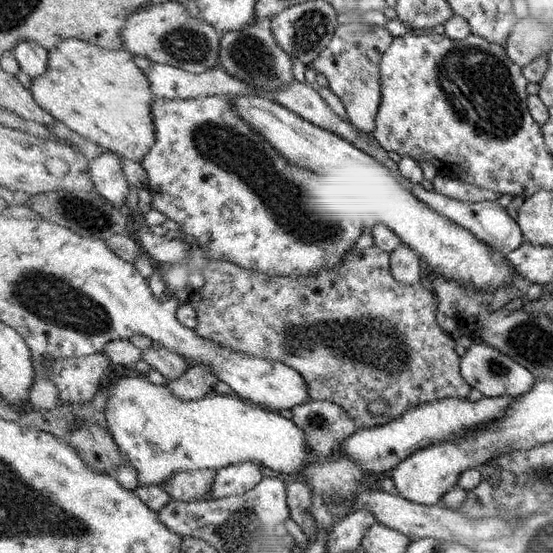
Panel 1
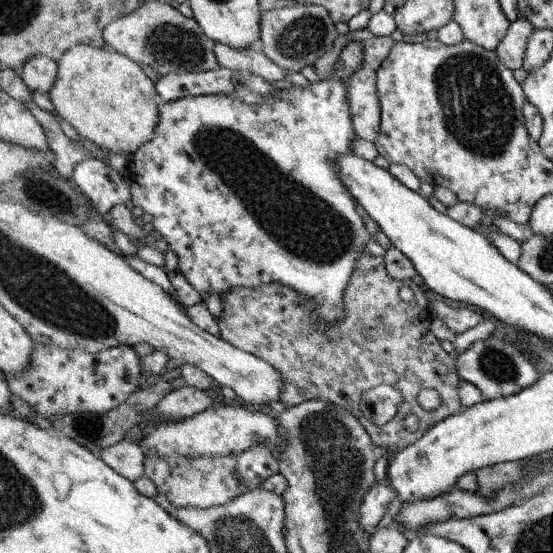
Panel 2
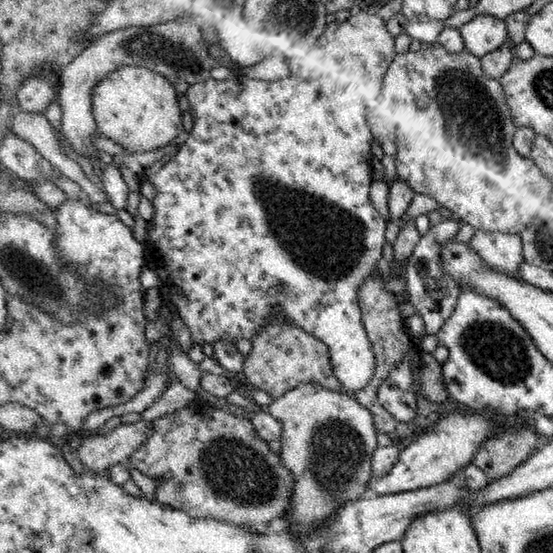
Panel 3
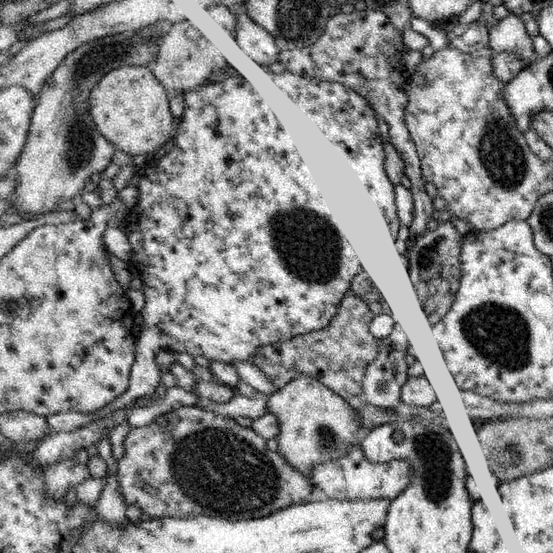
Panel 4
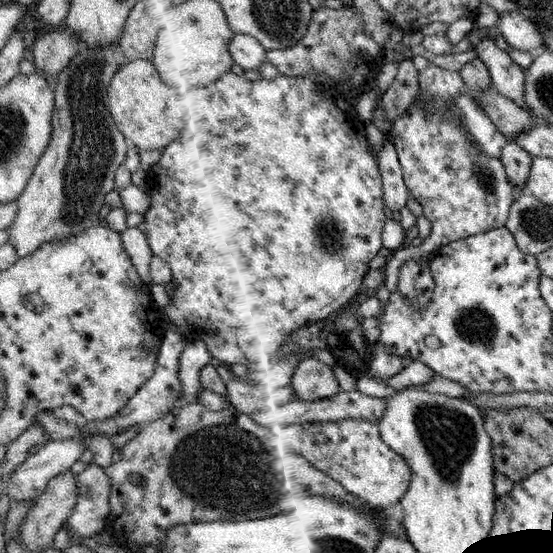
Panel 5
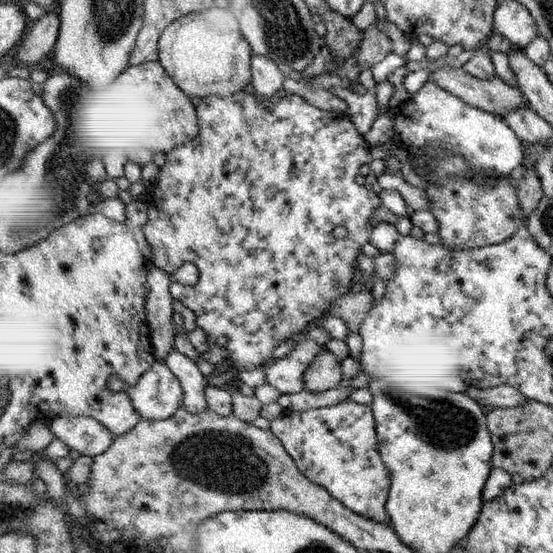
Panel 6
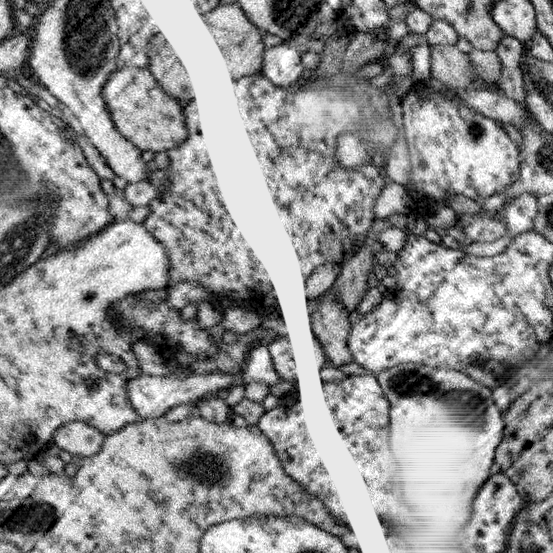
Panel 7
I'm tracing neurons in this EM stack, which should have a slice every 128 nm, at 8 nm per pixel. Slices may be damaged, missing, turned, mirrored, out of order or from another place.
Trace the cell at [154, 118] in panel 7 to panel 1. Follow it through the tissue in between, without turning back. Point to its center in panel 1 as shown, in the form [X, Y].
[103, 94]

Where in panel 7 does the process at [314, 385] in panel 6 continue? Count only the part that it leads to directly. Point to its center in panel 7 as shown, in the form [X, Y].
[330, 323]

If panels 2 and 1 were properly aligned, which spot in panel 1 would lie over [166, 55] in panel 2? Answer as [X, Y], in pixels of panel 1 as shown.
[167, 54]

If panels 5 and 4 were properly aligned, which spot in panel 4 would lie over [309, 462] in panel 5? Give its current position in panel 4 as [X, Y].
[300, 470]

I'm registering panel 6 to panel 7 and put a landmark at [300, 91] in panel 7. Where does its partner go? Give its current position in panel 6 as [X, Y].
[282, 112]

